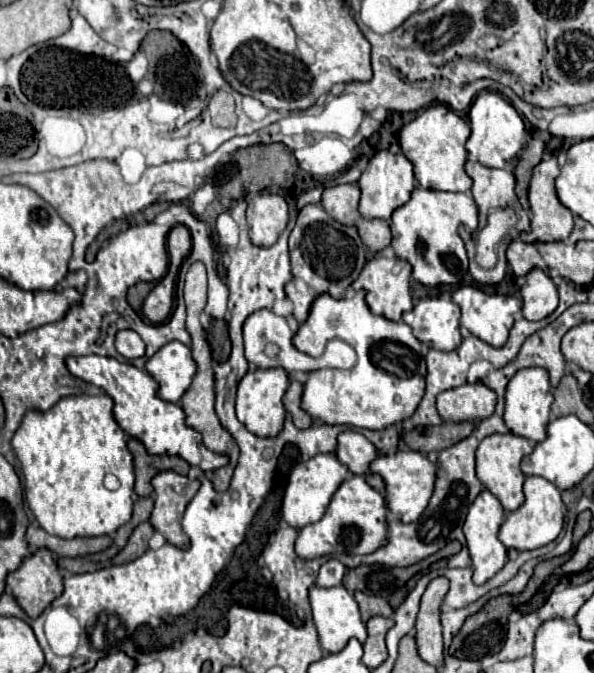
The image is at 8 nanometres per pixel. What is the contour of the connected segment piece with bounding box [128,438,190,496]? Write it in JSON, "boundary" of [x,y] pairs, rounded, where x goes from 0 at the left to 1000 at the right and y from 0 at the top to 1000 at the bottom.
{"boundary":[[[229,651],[215,654],[215,666],[226,678],[226,701],[229,701],[229,734],[232,737],[256,737],[259,725],[253,719],[253,713],[276,698],[293,698],[300,704],[316,704],[320,689],[300,678],[256,678],[246,672],[246,666],[239,663],[239,657],[232,657]]]}

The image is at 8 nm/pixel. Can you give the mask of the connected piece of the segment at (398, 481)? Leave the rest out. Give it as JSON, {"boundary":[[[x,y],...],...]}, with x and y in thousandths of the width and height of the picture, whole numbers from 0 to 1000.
{"boundary":[[[670,669],[660,678],[636,678],[626,686],[626,701],[636,701],[650,716],[650,746],[653,758],[673,764],[677,776],[697,776],[721,752],[724,734],[731,731],[731,716],[737,707],[737,689],[724,686],[721,678],[700,669]]]}

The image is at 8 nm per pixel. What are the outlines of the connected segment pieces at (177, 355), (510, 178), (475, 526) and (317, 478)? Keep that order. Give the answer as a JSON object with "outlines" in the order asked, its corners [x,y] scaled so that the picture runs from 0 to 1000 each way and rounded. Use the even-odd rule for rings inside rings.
{"outlines":[[[[306,508],[276,511],[249,538],[249,556],[269,571],[269,591],[300,600],[306,585],[316,579],[330,544],[320,517]]],[[[785,241],[785,259],[798,267],[795,291],[805,306],[808,330],[818,330],[818,318],[828,309],[848,309],[862,303],[872,312],[879,330],[886,330],[886,318],[865,288],[865,259],[855,253],[815,250],[805,241]]],[[[811,728],[801,737],[801,743],[795,746],[785,776],[781,776],[781,796],[785,796],[785,808],[788,808],[791,829],[795,829],[795,847],[798,847],[798,868],[818,868],[852,838],[855,817],[838,802],[838,788],[842,788],[845,776],[848,776],[848,758],[845,758],[838,740],[828,737],[822,728]]],[[[532,675],[519,686],[502,689],[488,704],[488,713],[485,713],[485,722],[478,731],[478,743],[475,743],[478,773],[498,788],[505,788],[508,782],[519,782],[525,776],[535,776],[542,770],[542,764],[549,761],[549,752],[556,749],[562,728],[569,728],[569,722],[579,716],[582,707],[586,707],[586,698],[576,686],[569,686],[566,675]]]]}

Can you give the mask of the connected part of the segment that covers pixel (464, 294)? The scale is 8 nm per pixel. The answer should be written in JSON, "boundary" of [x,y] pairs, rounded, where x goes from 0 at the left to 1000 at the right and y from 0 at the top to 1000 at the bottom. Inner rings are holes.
{"boundary":[[[774,425],[764,437],[761,446],[774,455],[778,461],[778,473],[774,473],[774,484],[781,484],[785,490],[791,490],[791,496],[798,496],[801,502],[808,502],[811,508],[842,517],[852,511],[859,487],[865,481],[865,467],[875,464],[879,449],[865,440],[822,440],[811,431],[798,428],[798,425]]]}

